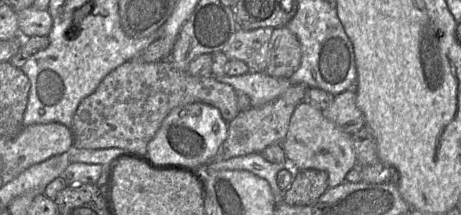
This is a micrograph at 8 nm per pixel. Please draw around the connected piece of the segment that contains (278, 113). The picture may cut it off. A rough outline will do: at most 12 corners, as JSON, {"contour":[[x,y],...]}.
{"contour":[[307,84],[240,111],[208,162],[261,153],[286,138]]}

